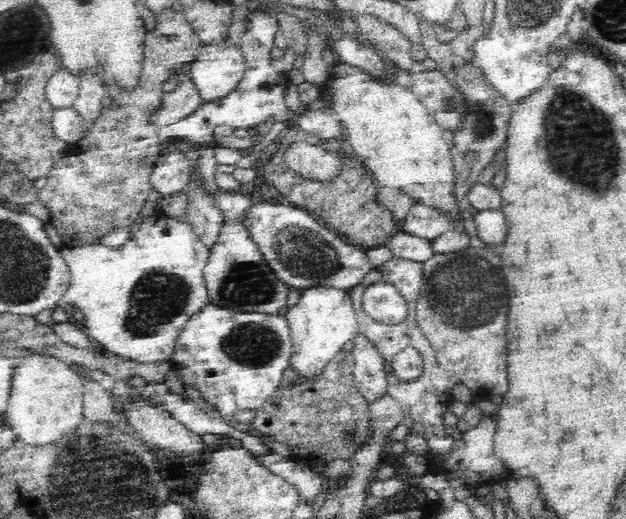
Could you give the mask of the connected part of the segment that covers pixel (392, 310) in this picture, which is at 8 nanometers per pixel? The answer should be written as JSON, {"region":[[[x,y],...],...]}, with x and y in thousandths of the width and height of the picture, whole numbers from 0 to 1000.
{"region":[[[617,543],[597,545],[586,553],[578,572],[580,597],[602,622],[636,626],[650,609],[644,570],[629,549]]]}

